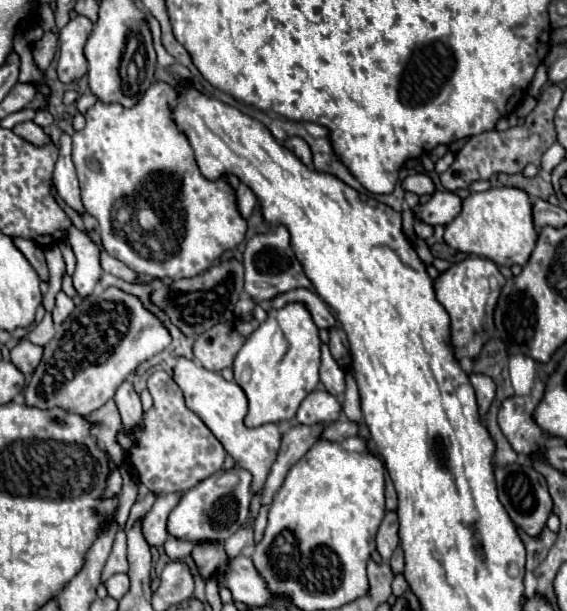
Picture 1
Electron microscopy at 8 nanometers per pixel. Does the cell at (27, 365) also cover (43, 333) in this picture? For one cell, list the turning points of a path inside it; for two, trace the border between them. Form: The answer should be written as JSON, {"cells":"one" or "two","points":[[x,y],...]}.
{"cells":"two","points":[[24,338],[26,340],[31,341],[31,343],[34,343],[35,345],[44,348]]}

